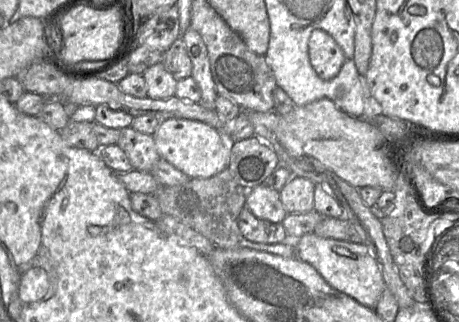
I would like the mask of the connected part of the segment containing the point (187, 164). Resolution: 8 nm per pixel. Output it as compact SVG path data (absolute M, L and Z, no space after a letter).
M168 118L161 121L152 136L160 157L190 178L212 177L226 169L229 164L230 148L223 139L223 134L201 121Z

